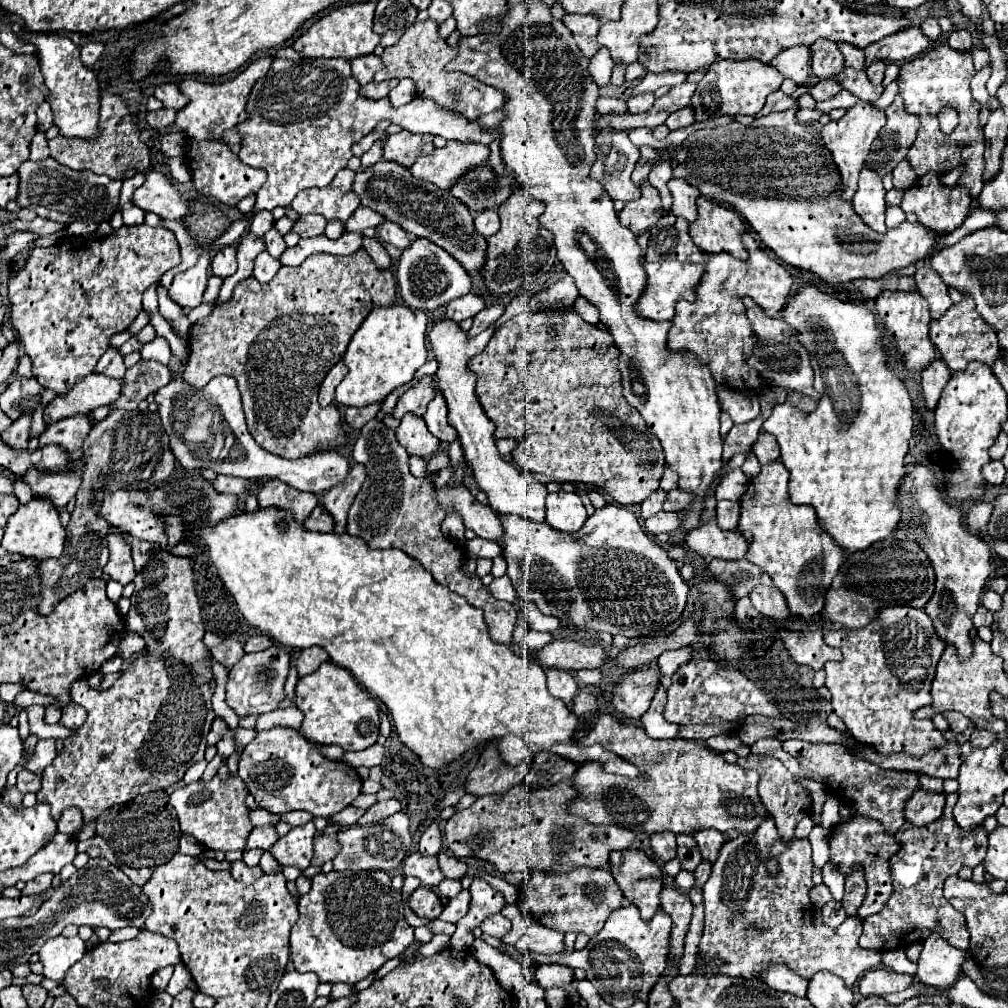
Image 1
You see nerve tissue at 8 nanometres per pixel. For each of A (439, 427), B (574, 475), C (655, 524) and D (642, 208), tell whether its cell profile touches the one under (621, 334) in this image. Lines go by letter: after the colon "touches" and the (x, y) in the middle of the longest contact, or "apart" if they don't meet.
A: apart
B: touches (629, 403)
C: touches (681, 520)
D: touches (625, 226)

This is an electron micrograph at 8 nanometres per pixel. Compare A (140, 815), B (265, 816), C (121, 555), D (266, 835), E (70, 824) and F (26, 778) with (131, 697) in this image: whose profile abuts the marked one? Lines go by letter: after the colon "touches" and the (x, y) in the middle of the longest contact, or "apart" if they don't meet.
A: touches (127, 801)
B: apart
C: touches (131, 555)
D: apart
E: touches (80, 811)
F: touches (41, 784)

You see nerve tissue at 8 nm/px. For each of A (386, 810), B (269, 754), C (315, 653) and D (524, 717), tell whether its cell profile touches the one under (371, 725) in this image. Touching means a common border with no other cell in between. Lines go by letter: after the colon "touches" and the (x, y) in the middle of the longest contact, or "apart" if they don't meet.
A: apart
B: touches (306, 738)
C: touches (315, 669)
D: touches (357, 681)

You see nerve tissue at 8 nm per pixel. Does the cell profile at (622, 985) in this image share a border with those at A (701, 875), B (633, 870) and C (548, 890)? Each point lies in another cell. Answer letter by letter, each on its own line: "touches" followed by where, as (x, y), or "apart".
A: apart
B: touches (640, 914)
C: touches (607, 919)

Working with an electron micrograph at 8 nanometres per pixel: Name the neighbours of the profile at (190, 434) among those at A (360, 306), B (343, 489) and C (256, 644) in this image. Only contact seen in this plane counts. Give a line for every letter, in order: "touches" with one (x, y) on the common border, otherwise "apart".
A: touches (246, 422)
B: touches (338, 483)
C: apart

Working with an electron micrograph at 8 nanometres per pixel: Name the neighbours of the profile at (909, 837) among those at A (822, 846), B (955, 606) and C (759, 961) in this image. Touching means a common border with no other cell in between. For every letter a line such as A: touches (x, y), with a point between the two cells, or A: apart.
A: apart
B: apart
C: touches (860, 945)

